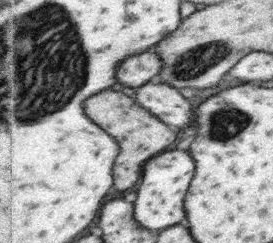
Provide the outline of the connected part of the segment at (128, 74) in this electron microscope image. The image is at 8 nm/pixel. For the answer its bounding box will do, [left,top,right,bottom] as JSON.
[119,52,163,88]

